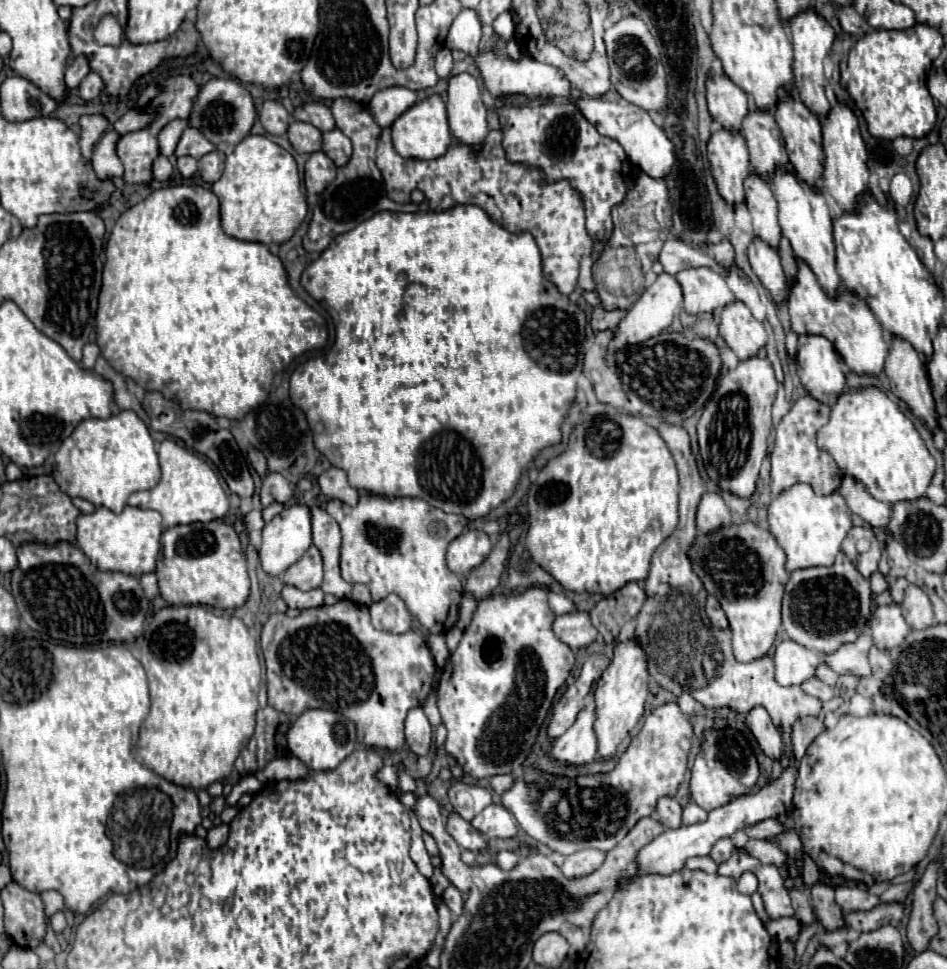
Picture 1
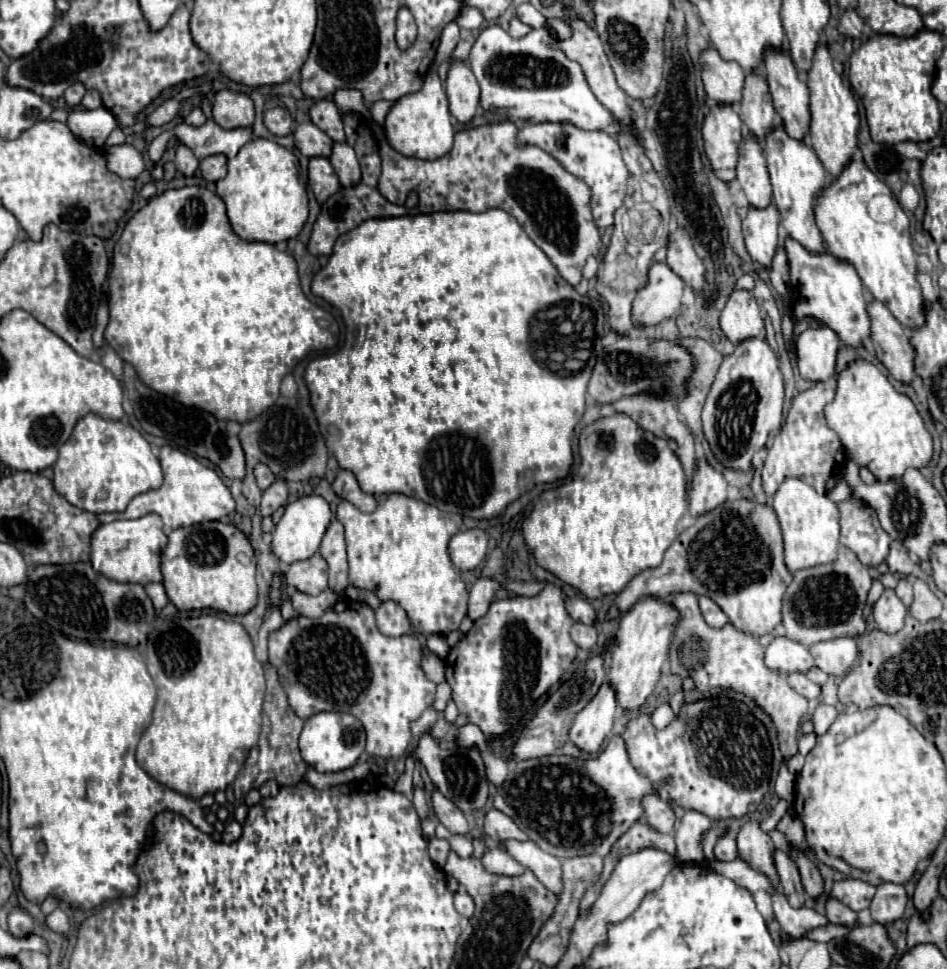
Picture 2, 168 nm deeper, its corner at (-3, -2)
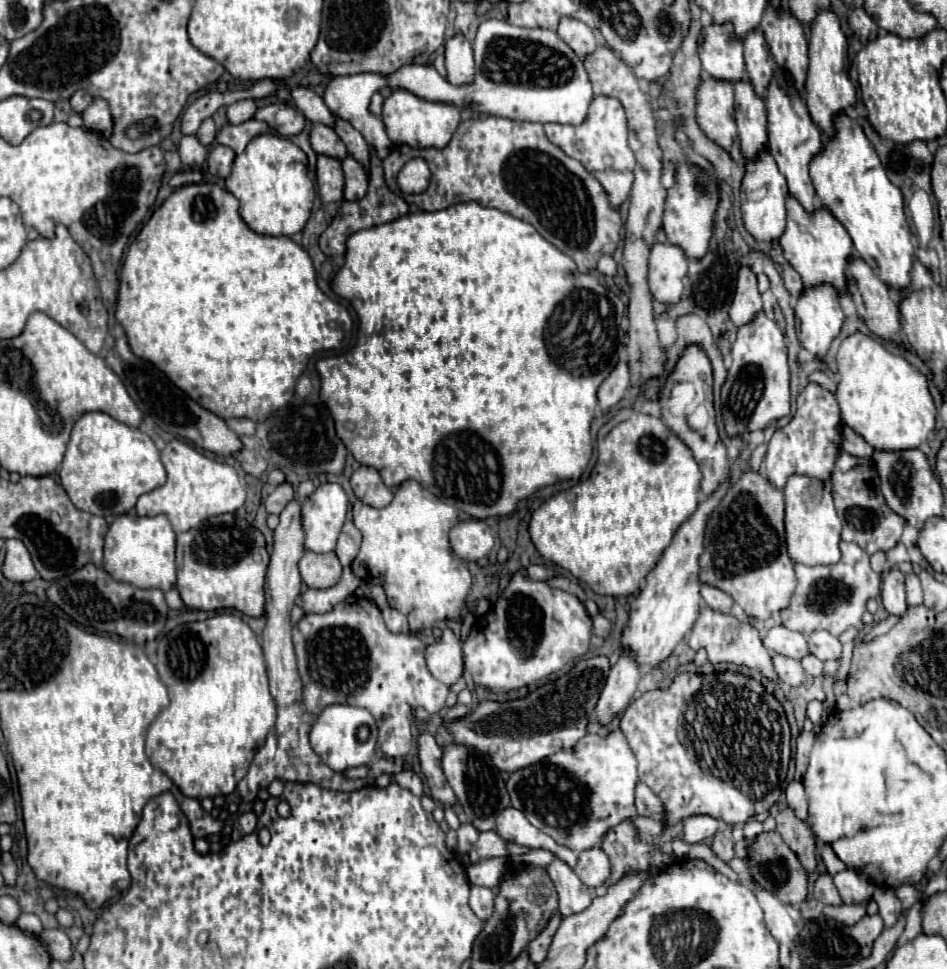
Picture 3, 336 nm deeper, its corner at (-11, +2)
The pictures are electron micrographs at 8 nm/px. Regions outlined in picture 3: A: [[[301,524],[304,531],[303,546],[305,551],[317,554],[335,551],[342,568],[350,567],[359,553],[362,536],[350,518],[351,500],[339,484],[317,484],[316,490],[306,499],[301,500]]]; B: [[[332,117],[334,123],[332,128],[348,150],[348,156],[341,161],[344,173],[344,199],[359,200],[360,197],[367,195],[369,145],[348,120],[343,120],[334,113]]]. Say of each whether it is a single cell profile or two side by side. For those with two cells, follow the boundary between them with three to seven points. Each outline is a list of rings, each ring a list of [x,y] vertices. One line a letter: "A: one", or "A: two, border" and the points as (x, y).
A: two, border (349, 516), (342, 524), (338, 533), (334, 550)
B: two, border (348, 154), (350, 153), (354, 156), (367, 169)

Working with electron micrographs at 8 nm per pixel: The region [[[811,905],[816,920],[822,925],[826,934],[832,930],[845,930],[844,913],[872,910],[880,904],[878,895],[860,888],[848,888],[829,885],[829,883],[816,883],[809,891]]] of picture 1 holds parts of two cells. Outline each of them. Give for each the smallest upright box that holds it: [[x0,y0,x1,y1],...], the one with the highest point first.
[[809,883,845,934],[835,886,880,913]]

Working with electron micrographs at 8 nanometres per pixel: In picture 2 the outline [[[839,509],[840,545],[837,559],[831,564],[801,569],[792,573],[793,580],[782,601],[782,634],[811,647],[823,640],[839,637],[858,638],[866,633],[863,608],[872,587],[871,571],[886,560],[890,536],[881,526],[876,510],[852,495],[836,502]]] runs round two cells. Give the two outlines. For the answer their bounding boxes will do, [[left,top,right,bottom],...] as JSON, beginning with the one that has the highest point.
[[836,495,890,570],[782,545,872,647]]

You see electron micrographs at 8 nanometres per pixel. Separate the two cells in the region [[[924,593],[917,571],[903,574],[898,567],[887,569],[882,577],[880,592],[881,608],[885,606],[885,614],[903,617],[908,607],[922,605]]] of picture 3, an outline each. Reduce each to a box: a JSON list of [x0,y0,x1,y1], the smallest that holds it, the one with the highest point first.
[[880,567,908,617],[905,571,924,607]]

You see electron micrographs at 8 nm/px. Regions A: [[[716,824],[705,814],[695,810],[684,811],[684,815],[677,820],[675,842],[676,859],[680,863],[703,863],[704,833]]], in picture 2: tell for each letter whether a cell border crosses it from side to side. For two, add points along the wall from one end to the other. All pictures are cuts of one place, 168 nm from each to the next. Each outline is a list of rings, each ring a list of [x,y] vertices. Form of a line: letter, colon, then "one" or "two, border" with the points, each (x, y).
A: one

